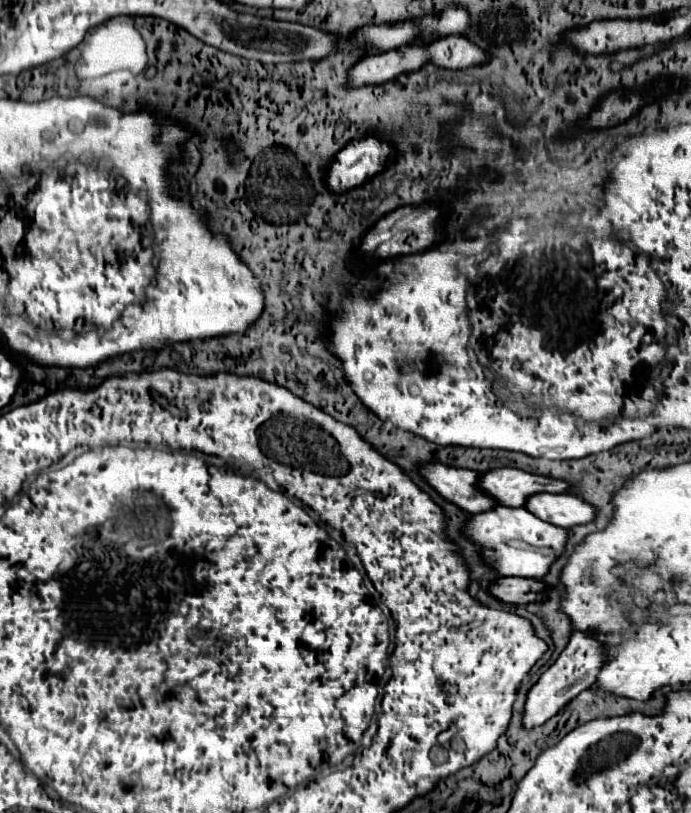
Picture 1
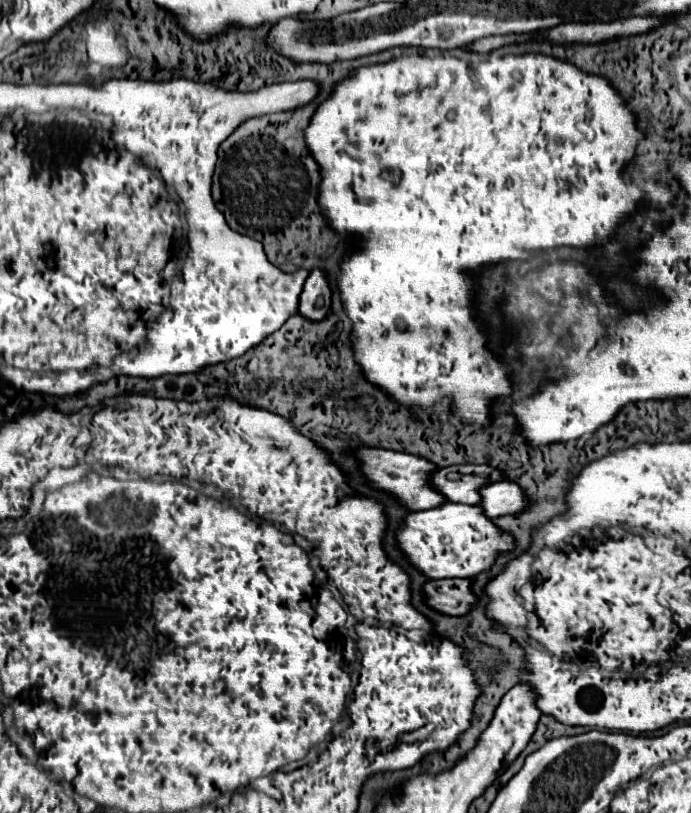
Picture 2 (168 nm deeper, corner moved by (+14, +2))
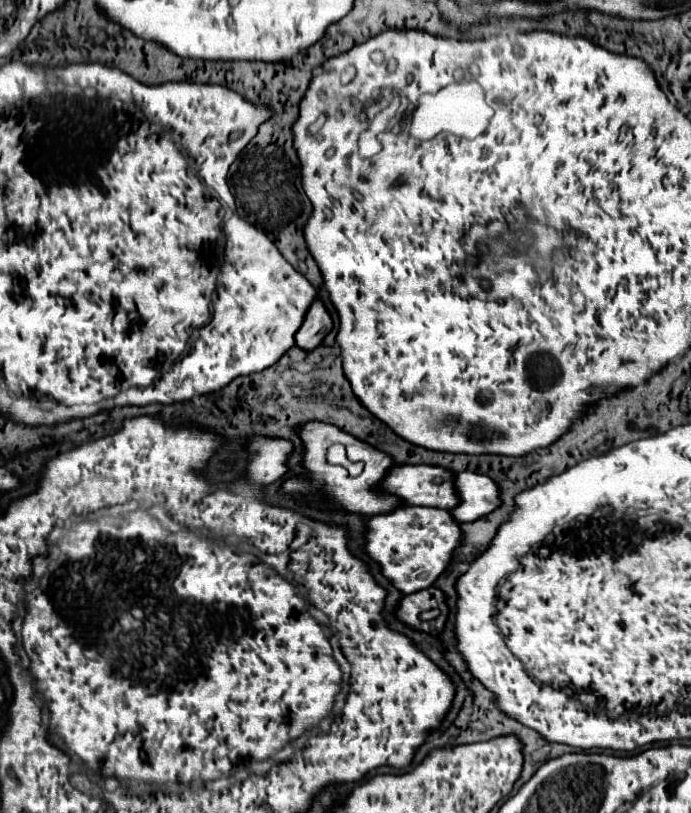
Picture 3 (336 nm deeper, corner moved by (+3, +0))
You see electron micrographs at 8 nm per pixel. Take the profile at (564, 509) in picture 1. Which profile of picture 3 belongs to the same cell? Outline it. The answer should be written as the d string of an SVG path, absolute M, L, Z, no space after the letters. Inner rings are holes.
M463 471L455 473L453 487L459 497L459 505L449 509L451 517L459 523L475 521L495 507L499 507L499 495L495 495L495 483L487 479L487 475Z

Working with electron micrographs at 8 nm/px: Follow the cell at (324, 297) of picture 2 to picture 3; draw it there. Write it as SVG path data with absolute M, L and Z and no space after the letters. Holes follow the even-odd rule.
M315 299L315 303L311 305L311 309L305 315L303 325L299 327L297 335L295 335L295 345L303 347L305 351L313 351L315 347L321 345L323 337L331 331L331 317L325 309L325 305Z

